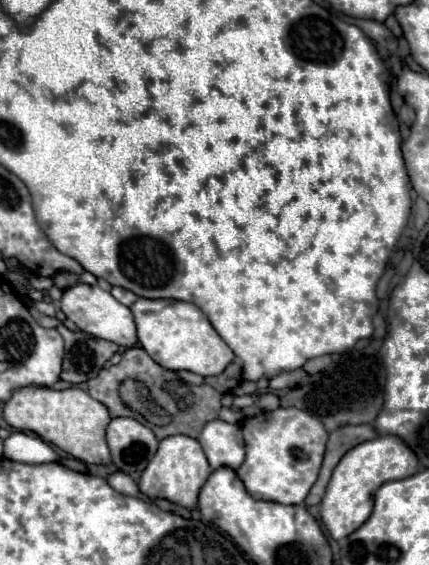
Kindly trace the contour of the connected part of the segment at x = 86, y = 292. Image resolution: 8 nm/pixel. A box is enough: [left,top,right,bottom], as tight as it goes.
[60,284,138,348]

